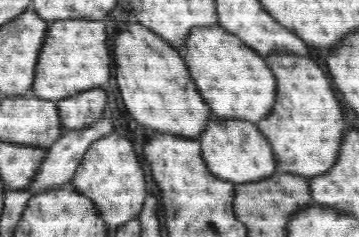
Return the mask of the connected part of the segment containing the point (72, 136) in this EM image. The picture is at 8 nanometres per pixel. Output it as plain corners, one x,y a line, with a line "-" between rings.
107,113
91,126
64,132
47,148
48,156
44,158
40,172
25,190
33,196
69,183
91,143
111,132
113,120
107,118

